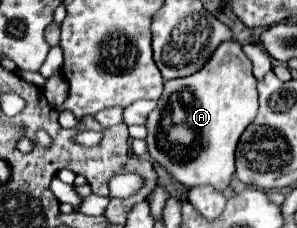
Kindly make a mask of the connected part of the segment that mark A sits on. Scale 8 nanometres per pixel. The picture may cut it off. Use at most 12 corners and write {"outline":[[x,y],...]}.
{"outline":[[222,42],[166,80],[148,152],[180,184],[224,190],[258,114],[250,60]]}

